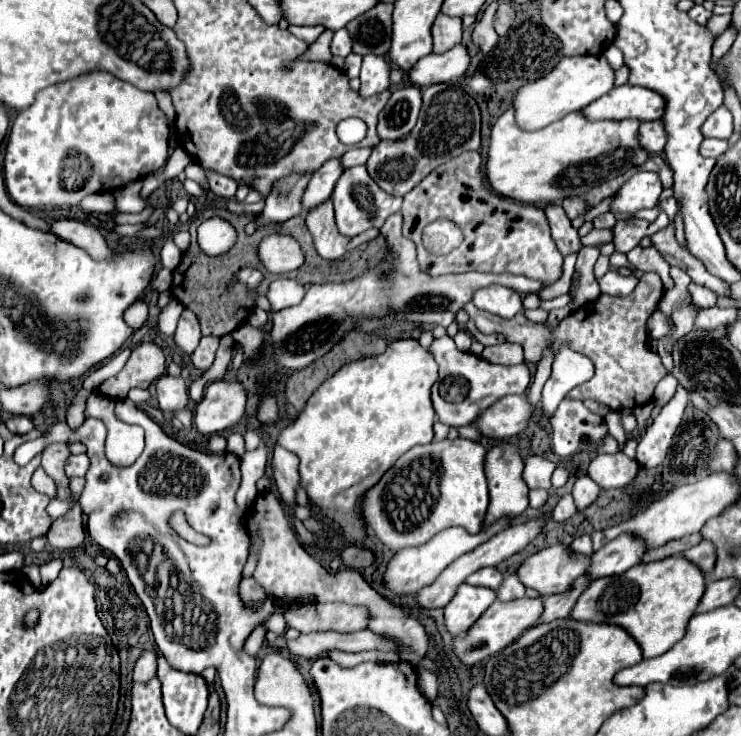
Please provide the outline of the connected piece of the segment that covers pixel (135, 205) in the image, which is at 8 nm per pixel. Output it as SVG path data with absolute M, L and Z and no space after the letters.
M138 179L136 183L126 183L124 187L112 191L116 211L140 213L144 207L148 207L148 199L140 197L140 189L142 189L142 181Z

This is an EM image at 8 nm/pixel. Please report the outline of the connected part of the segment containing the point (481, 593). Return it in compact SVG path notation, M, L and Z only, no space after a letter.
M460 583L452 601L444 607L444 623L452 635L462 635L494 603L496 591Z

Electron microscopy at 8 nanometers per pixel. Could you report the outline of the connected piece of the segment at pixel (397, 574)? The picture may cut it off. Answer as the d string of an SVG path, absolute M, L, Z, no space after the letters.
M504 517L504 519L496 521L494 525L490 525L490 529L486 529L478 535L470 535L470 533L462 531L460 527L444 529L442 533L438 533L434 539L430 539L428 543L424 543L420 547L408 547L408 549L402 549L402 551L394 553L394 557L386 565L386 571L382 575L382 583L384 583L384 587L394 591L396 595L416 595L426 583L432 583L454 559L458 559L460 555L476 549L480 543L488 541L492 535L496 535L498 531L502 531L508 525L510 525L510 519Z

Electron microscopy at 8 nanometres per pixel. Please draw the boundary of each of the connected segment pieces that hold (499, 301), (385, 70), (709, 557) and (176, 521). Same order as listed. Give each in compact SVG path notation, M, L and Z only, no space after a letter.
M482 287L480 291L476 291L476 295L472 295L472 303L478 309L490 311L494 315L500 315L504 319L512 319L516 313L522 311L522 297L520 293L508 289L508 287Z
M366 55L360 71L360 89L362 97L372 97L390 87L390 63L378 55Z
M698 543L696 547L690 547L688 551L680 553L684 559L688 559L690 563L694 563L696 567L700 567L704 573L712 571L712 565L716 561L716 555L712 551L712 543Z
M182 511L172 513L172 517L168 519L168 525L170 525L182 539L186 539L186 541L190 541L190 543L196 543L196 545L206 545L206 537L200 535L200 533L196 533L196 531L186 523L186 517L184 517Z

